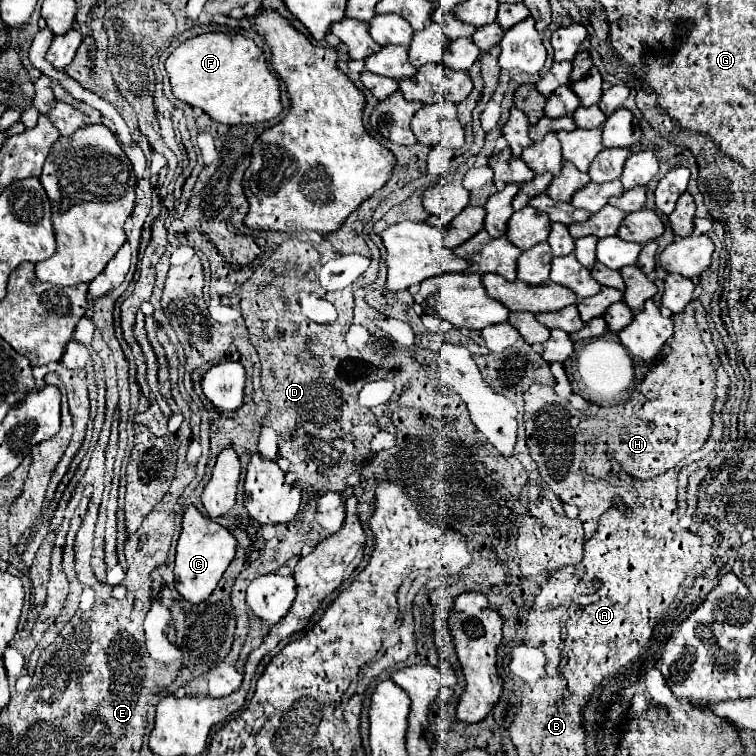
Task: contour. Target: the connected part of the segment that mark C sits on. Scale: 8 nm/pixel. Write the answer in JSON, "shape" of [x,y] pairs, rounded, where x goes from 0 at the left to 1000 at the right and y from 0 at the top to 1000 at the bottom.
{"shape":[[[249,668],[249,673],[243,676],[241,705],[238,705],[235,726],[233,726],[230,761],[233,761],[235,784],[251,798],[272,795],[278,790],[278,784],[286,779],[286,774],[288,774],[291,763],[296,761],[296,755],[302,753],[304,742],[310,739],[312,724],[315,724],[315,716],[302,700],[296,700],[283,687],[267,681],[259,668]]]}

